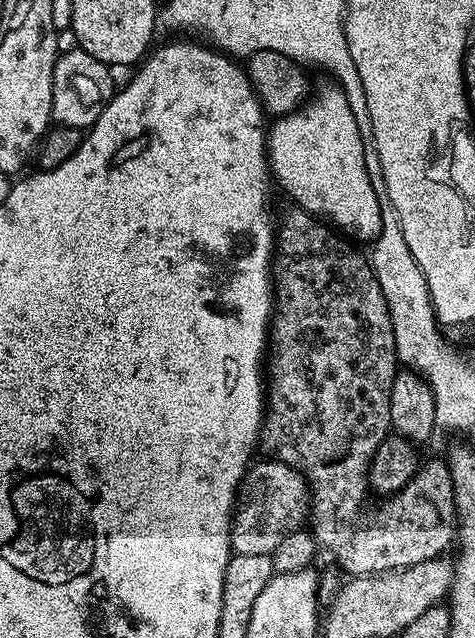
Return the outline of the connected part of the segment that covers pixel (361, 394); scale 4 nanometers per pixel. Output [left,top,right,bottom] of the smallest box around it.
[260,207,457,577]

